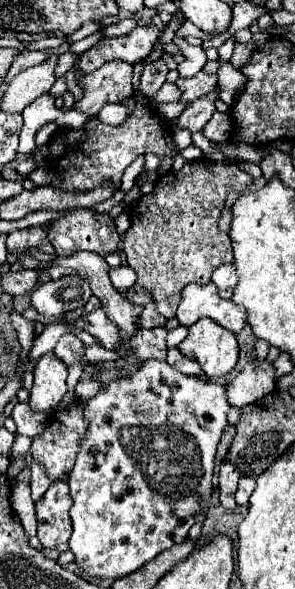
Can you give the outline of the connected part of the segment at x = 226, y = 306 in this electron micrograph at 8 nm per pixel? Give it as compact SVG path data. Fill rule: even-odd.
M189 283L181 291L181 303L177 307L177 321L179 325L191 327L201 317L211 317L221 327L239 333L245 325L245 307L235 305L233 301L223 301L217 295L217 287L213 283L199 285Z

